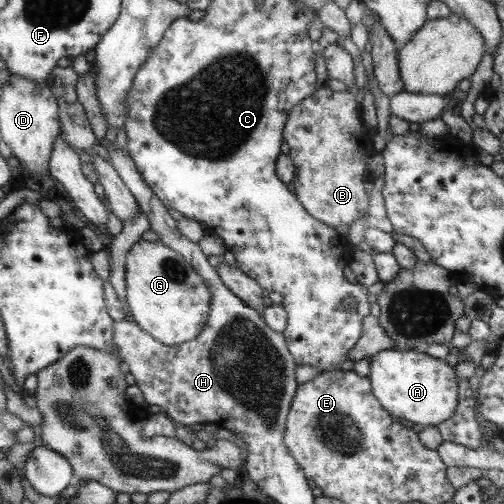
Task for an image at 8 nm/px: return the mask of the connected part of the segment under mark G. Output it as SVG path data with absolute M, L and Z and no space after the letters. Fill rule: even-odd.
M140 239L125 257L125 302L130 320L151 338L168 347L199 335L209 315L211 294L205 282L179 254L159 241Z

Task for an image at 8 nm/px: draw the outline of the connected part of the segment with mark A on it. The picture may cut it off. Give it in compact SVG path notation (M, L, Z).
M381 350L372 355L367 378L371 392L381 407L391 416L413 424L434 427L447 420L457 406L458 380L452 366L443 359L433 358L424 352Z

